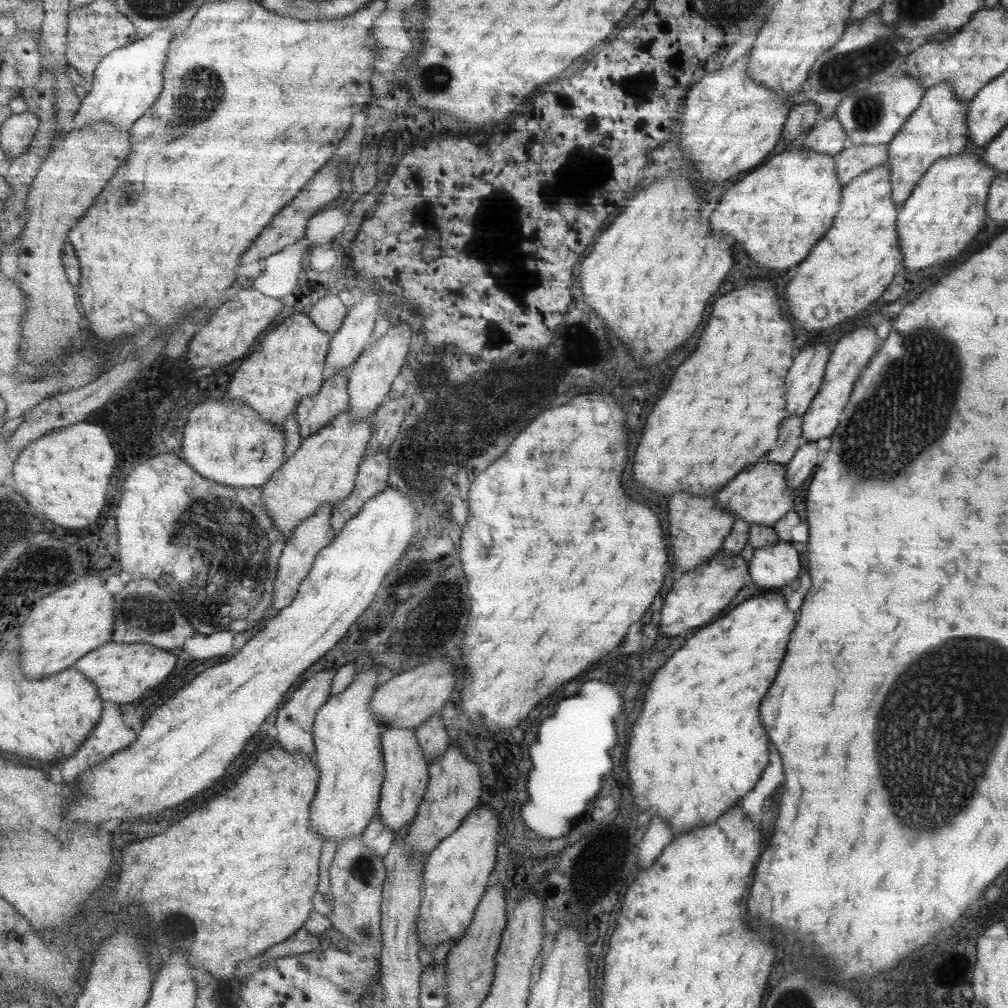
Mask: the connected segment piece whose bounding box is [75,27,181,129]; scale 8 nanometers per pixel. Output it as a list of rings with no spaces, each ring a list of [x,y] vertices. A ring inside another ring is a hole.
[[[165,27],[154,30],[145,38],[129,43],[108,54],[97,67],[94,86],[82,99],[80,111],[75,116],[77,129],[94,122],[113,123],[122,129],[132,126],[145,116],[153,104],[160,100],[165,86],[165,64],[169,48],[181,30]]]

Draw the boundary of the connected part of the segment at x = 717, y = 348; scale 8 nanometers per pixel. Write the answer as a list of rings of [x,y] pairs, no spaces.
[[[765,278],[751,280],[743,288],[713,300],[697,348],[677,368],[675,378],[654,405],[655,410],[653,406],[651,416],[646,417],[632,465],[639,484],[655,490],[663,498],[669,498],[679,490],[713,496],[747,465],[766,461],[765,454],[776,446],[779,422],[785,418],[783,378],[793,360],[793,326],[777,304],[775,286]]]

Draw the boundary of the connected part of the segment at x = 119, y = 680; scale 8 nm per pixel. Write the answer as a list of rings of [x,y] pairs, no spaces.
[[[115,641],[101,646],[99,650],[95,650],[93,654],[87,654],[77,661],[77,669],[83,674],[89,674],[89,678],[93,678],[93,682],[97,682],[97,686],[101,686],[101,696],[108,704],[115,703],[129,708],[134,706],[133,702],[143,698],[143,694],[149,688],[159,686],[177,666],[177,656],[173,656],[171,652],[165,652],[161,648],[155,648],[151,644],[145,642],[137,642],[137,644],[115,644]]]

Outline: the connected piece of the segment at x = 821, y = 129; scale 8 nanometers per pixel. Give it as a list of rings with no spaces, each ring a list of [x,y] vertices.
[[[834,114],[825,120],[817,120],[802,142],[803,149],[819,151],[831,156],[851,145],[851,139],[845,134]]]

